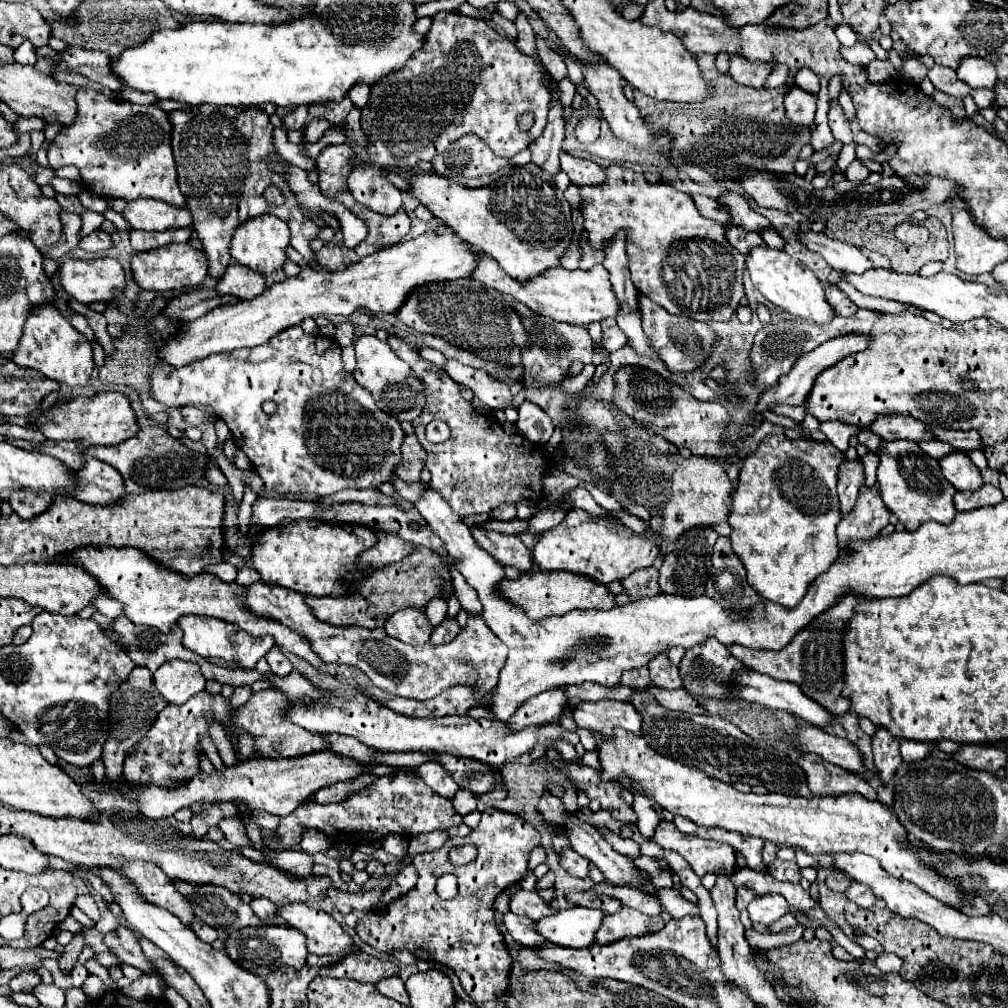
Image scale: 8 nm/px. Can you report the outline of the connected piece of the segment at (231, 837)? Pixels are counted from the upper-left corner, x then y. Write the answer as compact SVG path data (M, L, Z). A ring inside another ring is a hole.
M233 817L233 819L221 819L219 829L223 831L225 839L231 841L233 845L237 845L237 847L251 845L249 839L247 839L247 833L245 833L245 825L243 825L243 821L241 821L239 817Z

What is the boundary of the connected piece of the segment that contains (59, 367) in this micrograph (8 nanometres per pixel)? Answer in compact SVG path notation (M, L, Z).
M41 305L33 317L25 323L21 345L13 353L13 361L21 367L39 369L45 377L67 383L71 387L83 387L93 371L91 343L67 321L53 305Z

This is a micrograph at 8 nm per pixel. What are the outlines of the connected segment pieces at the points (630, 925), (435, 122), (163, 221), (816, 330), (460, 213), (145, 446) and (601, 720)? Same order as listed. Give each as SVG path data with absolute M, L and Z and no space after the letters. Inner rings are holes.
M623 907L619 913L605 917L605 925L601 925L601 929L597 931L597 943L609 945L609 943L615 943L625 937L657 933L663 927L665 927L663 917L659 917L659 915L649 917L631 907Z
M439 11L431 15L431 31L425 35L425 45L411 55L405 67L373 83L371 103L361 109L361 131L367 137L369 159L351 171L351 195L375 213L393 215L401 207L401 191L389 181L389 171L411 171L419 161L433 161L433 157L441 155L449 143L465 133L481 137L499 157L513 157L521 149L529 147L547 125L553 91L545 83L545 71L547 69L541 61L519 51L511 39L499 35L485 19L465 17L453 11ZM525 113L535 119L527 131L519 127L519 117Z
M137 199L127 203L123 217L131 223L133 229L143 231L165 231L193 225L193 217L187 207L169 205L157 199Z
M859 309L853 317L835 317L833 319L833 325L813 325L811 321L795 321L795 319L789 319L789 321L781 321L781 323L767 323L757 335L755 335L755 341L751 345L751 353L749 353L749 363L751 363L751 385L755 389L759 389L759 393L771 389L771 387L777 387L781 377L785 377L793 363L803 355L803 353L809 353L813 351L815 347L819 347L821 343L825 343L827 339L833 339L833 337L839 337L839 335L845 335L845 333L869 333L873 323L881 317L879 311L873 311L873 309Z
M535 163L511 167L503 177L479 189L453 183L437 173L417 175L411 179L411 193L465 243L491 255L507 275L523 285L539 273L559 267L565 247L573 239L571 205L557 189L553 175Z
M159 425L145 427L135 437L129 437L117 445L89 447L85 453L89 453L89 457L101 459L113 465L125 477L127 493L143 493L151 489L175 491L189 485L201 485L207 479L207 469L211 463L209 455L189 449L181 439L171 437Z
M581 701L579 707L573 711L573 719L583 729L595 729L605 737L613 737L615 727L641 735L643 717L631 705L623 701Z

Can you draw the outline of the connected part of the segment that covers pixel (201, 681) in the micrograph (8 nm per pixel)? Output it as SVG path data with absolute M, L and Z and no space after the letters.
M183 659L167 661L153 673L153 679L157 691L175 705L183 705L189 697L205 689L205 677L199 665Z

